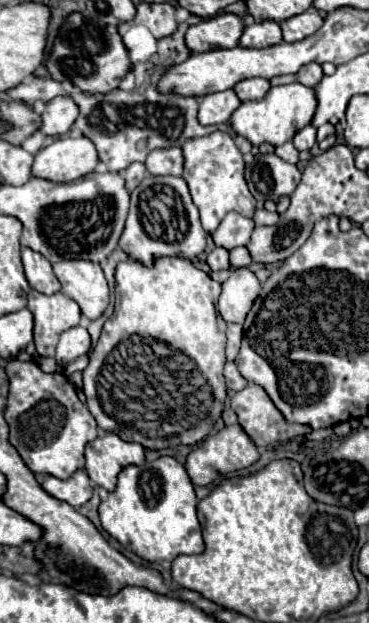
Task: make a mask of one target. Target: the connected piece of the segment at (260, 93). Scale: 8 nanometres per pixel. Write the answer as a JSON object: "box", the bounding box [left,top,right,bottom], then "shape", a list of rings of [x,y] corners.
{"box":[233,77,271,101],"shape":[[[257,77],[257,79],[243,79],[233,89],[241,101],[261,101],[271,89],[271,85],[267,79]]]}

